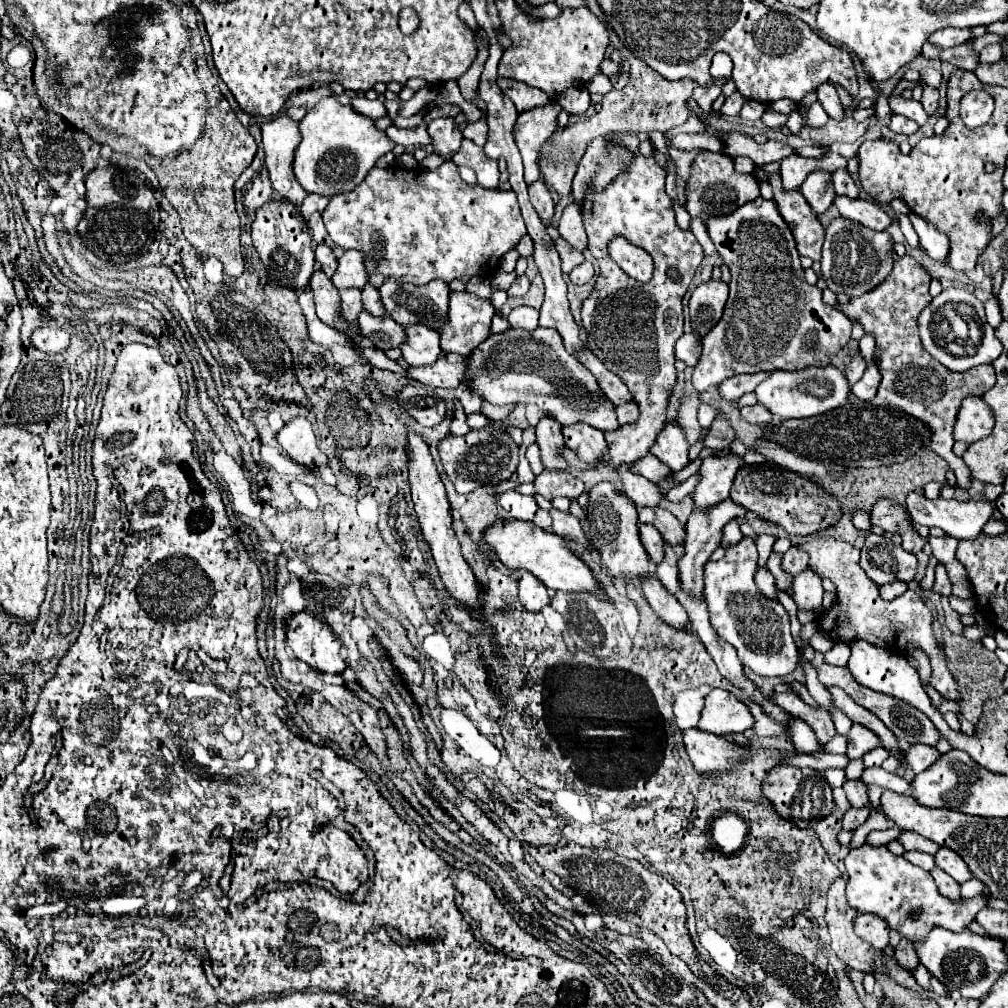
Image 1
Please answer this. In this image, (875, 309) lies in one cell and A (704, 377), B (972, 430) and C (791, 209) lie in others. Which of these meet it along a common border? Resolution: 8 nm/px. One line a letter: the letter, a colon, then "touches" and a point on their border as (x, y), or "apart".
A: touches (844, 313)
B: touches (957, 413)
C: apart

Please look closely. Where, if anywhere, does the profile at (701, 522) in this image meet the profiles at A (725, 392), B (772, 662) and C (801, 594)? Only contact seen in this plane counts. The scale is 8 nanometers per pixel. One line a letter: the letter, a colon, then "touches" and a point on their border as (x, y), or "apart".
A: apart
B: touches (702, 578)
C: apart

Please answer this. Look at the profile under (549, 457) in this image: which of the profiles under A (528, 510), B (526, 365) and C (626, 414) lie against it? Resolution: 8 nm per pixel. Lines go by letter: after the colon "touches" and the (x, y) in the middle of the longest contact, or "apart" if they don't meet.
A: apart
B: touches (555, 419)
C: apart

